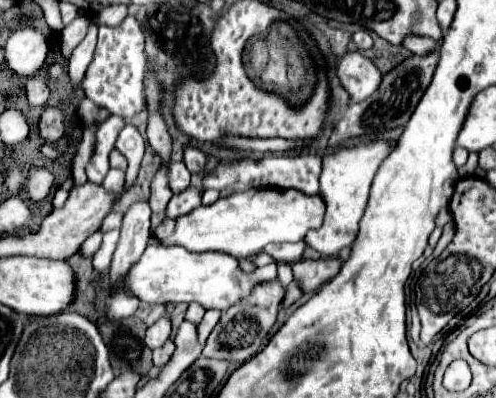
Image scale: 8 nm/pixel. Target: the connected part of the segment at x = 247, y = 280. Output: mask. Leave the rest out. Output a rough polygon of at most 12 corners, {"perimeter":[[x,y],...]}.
{"perimeter":[[149,243],[127,273],[147,303],[225,311],[277,279],[229,253]]}

